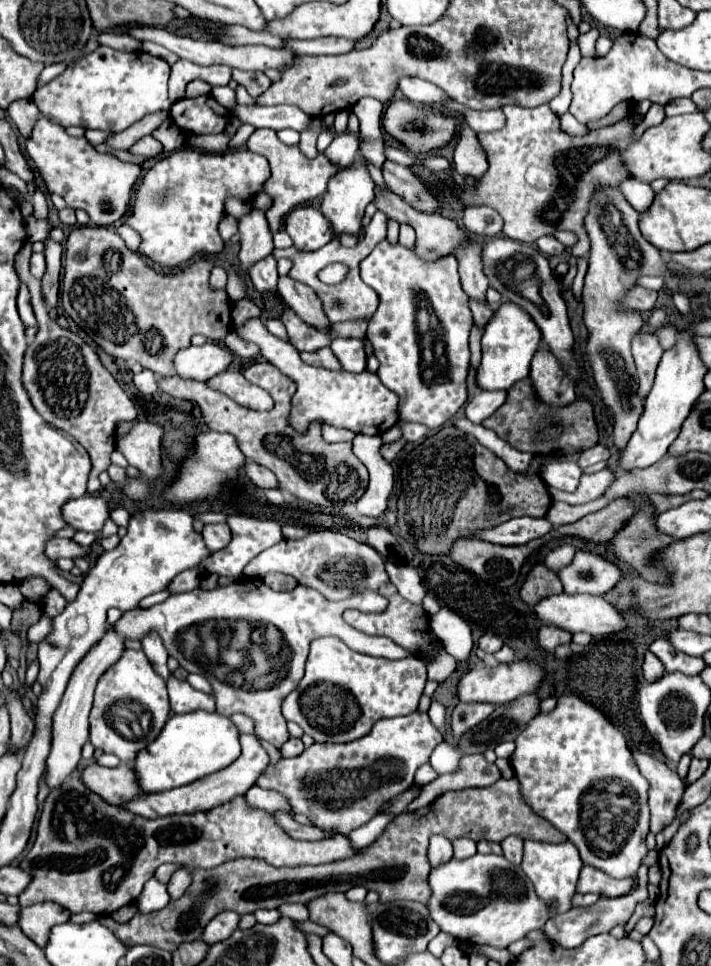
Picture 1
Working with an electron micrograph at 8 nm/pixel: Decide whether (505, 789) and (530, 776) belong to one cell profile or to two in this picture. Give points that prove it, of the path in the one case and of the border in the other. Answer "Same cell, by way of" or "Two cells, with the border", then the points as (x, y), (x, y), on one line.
Two cells, with the border (514, 777), (519, 781), (523, 802), (528, 804), (529, 808), (539, 818), (543, 818), (543, 820), (554, 826)

